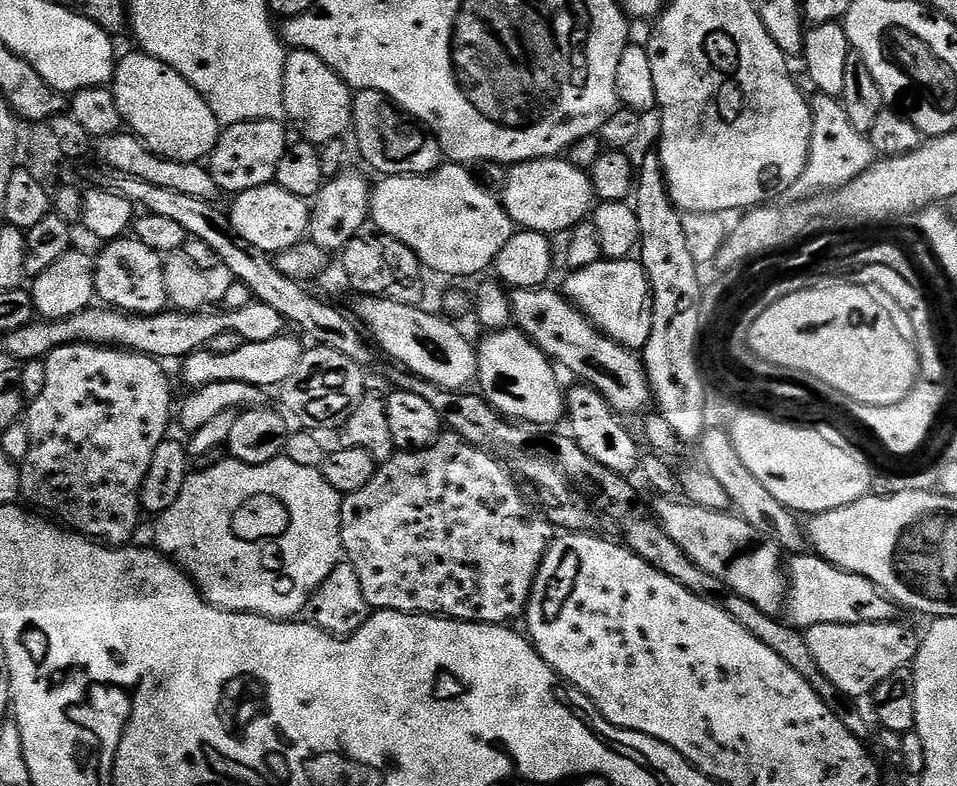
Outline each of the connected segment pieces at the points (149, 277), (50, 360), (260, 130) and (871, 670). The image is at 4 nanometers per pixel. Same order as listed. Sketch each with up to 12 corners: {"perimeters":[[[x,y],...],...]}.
{"perimeters":[[[135,238],[94,256],[96,300],[132,316],[169,307],[161,253]],[[67,344],[20,496],[124,546],[174,420],[155,356]],[[280,120],[221,131],[208,173],[221,193],[275,181],[290,147]],[[900,623],[819,624],[804,637],[844,696],[916,659]]]}

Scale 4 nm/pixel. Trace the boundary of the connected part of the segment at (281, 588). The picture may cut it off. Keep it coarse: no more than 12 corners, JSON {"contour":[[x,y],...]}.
{"contour":[[286,455],[193,471],[155,547],[227,612],[299,617],[342,494]]}

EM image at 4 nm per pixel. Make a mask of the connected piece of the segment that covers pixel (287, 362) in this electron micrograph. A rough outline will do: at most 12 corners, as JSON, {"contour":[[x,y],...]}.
{"contour":[[285,334],[183,361],[189,389],[284,384],[306,350]]}

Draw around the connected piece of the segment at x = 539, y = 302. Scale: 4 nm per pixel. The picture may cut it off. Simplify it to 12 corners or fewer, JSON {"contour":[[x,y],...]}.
{"contour":[[559,291],[511,293],[515,327],[618,414],[643,413],[641,357]]}

